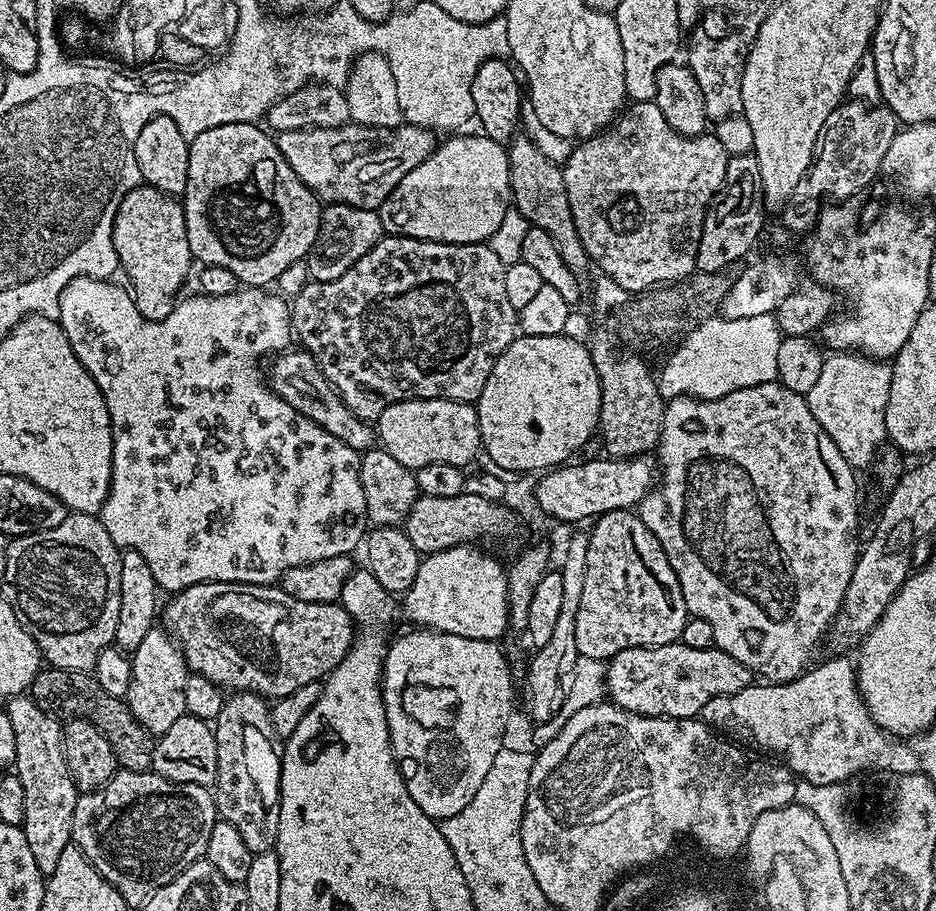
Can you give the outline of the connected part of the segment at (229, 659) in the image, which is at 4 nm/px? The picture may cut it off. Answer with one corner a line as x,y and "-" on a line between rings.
211,580
208,584
183,588
169,599
172,601
165,608
163,605
163,627
179,643
189,673
210,678
210,682
214,682
221,690
253,692
255,696
279,698
294,694
294,690
307,684
323,681
338,662
346,658
354,639
354,621
339,602
302,602
286,595
281,595
280,600
267,600
256,592
259,591
248,586

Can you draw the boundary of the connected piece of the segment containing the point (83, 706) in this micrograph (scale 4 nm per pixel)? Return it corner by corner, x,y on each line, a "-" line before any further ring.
41,667
30,689
32,700
42,710
57,718
90,722
110,742
117,765
126,772
147,772
152,767
154,738
134,718
127,703
119,696
106,694
95,675
65,668

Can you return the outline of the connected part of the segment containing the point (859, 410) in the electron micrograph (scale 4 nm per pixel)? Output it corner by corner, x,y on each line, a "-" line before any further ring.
836,352
829,355
822,366
822,375
814,390
806,393
810,406
810,414
818,418
818,426
830,434
834,446
842,450
842,458
850,462
854,470
861,470
881,451
880,443
885,443
888,431
886,430
886,402
890,398
890,378
892,377
891,363
883,360
874,360
870,356
862,356
858,352

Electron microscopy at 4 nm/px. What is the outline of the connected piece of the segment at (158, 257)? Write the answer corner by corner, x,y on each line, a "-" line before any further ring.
141,186
130,190
126,194
126,198
122,198
122,202
118,206
118,214
114,218
112,245
120,259
122,272
128,275
129,282
127,281
127,283
131,285
138,297
136,300
138,310
148,320
166,318
166,314
170,314
174,307
172,295
183,286
188,271
194,267
190,242
186,238
183,203
177,197
168,196
165,192
158,191
157,188

